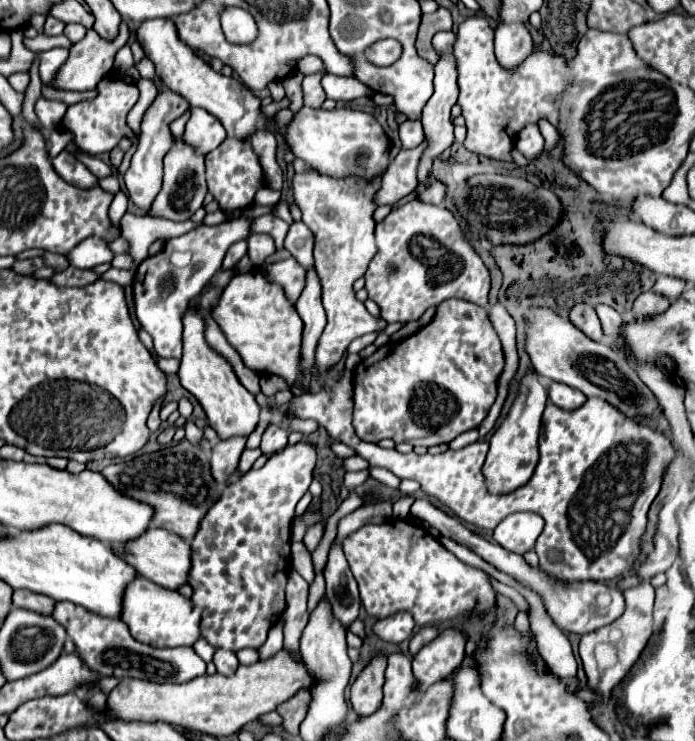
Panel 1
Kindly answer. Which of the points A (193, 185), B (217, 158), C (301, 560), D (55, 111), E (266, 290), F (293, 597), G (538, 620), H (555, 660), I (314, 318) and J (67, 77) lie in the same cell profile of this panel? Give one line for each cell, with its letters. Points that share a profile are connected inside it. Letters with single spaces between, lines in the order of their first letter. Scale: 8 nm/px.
A
B
C
D
E
F
G H
I
J

